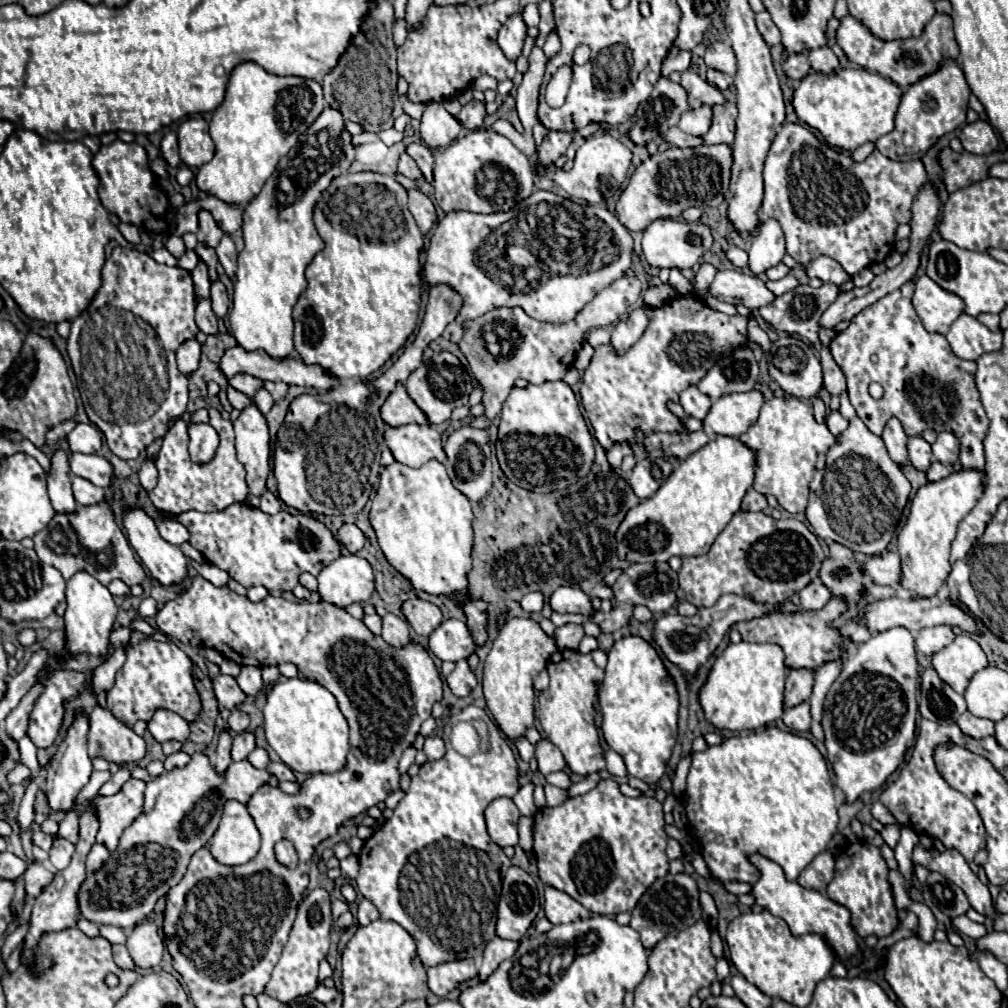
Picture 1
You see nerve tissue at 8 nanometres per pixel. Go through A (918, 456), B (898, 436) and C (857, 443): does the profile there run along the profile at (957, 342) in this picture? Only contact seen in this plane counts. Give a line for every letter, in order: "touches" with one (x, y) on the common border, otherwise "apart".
A: apart
B: apart
C: apart

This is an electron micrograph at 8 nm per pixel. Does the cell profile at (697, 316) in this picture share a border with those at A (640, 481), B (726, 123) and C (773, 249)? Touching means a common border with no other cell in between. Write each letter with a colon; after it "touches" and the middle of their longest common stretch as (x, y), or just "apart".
A: touches (645, 457)
B: apart
C: apart

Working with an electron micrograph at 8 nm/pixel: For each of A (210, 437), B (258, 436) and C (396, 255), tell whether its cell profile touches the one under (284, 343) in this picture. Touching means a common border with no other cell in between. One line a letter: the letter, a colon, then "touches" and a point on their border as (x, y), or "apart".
A: apart
B: apart
C: touches (306, 270)

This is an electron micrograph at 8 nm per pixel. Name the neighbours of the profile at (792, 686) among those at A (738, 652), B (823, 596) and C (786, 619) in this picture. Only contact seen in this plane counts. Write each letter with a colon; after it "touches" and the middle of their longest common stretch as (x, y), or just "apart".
A: touches (784, 688)
B: apart
C: touches (803, 667)

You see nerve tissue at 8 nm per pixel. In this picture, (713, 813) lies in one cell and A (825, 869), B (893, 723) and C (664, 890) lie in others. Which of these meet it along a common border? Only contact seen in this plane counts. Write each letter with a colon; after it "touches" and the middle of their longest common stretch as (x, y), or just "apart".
A: touches (810, 862)
B: touches (832, 781)
C: apart

